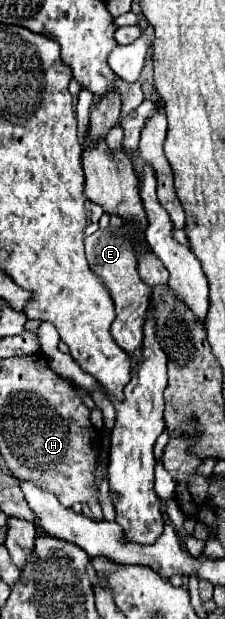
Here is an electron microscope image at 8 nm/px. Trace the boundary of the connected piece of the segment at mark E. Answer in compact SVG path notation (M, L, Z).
M100 228L92 236L86 236L86 258L90 270L106 284L110 296L116 304L116 320L112 322L112 338L114 342L128 354L142 348L142 324L146 308L150 306L150 288L138 276L136 254L128 236L128 230L122 228Z

